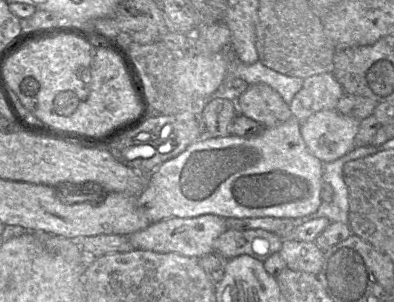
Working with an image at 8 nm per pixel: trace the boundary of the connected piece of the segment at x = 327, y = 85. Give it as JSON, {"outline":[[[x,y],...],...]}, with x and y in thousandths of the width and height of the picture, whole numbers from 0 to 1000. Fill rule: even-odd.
{"outline":[[[840,238],[769,262],[764,295],[734,351],[764,414],[792,377],[815,364],[853,361],[860,328],[876,311],[868,285]]]}

